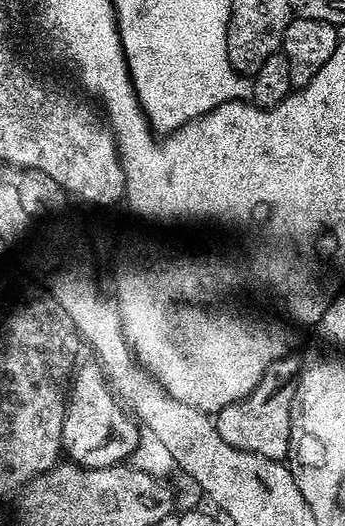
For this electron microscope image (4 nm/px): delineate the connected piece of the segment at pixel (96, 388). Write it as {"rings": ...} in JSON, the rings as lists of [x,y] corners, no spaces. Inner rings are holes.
{"rings":[[[95,363],[80,364],[71,382],[67,399],[63,428],[63,448],[66,456],[76,465],[84,465],[90,469],[124,464],[140,448],[139,431],[141,433],[136,418],[125,408],[124,402],[109,384],[103,369]]]}

